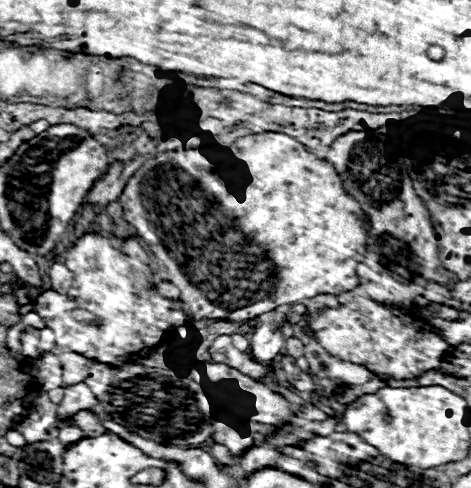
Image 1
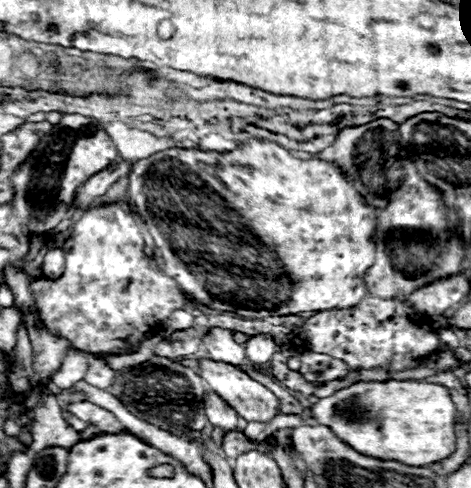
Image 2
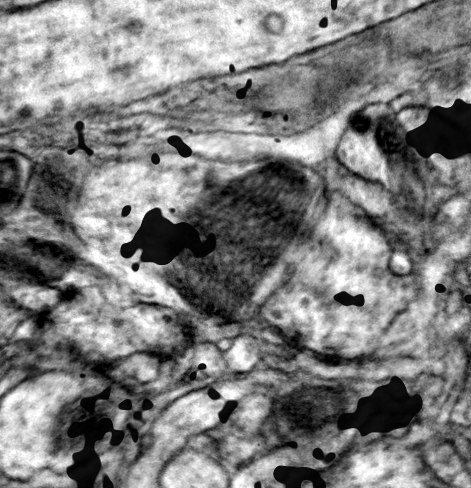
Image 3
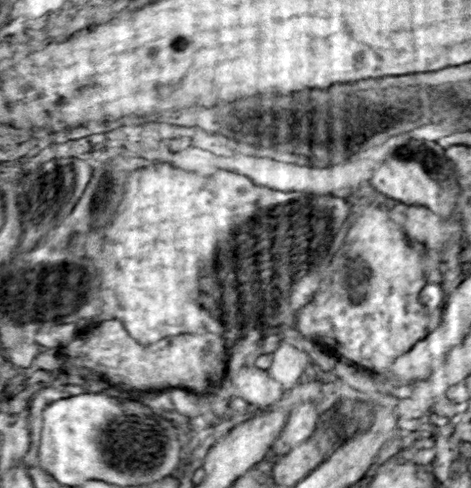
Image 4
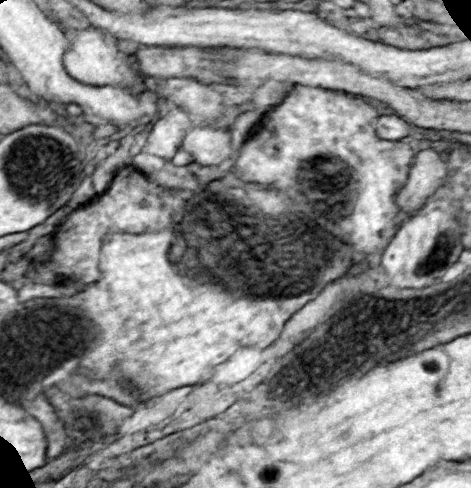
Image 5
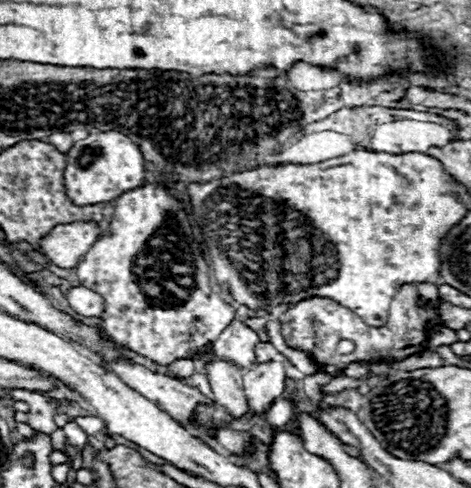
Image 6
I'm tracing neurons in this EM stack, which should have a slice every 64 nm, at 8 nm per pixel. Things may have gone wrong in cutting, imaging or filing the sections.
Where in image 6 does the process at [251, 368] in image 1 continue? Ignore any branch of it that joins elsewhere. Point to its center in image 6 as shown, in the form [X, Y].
[237, 343]

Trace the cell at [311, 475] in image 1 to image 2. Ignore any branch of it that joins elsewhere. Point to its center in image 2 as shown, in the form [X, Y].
[232, 443]

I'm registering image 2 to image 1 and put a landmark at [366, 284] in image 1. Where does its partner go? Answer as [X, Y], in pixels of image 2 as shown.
[371, 288]

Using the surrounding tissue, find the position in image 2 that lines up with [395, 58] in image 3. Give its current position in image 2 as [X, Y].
[50, 80]

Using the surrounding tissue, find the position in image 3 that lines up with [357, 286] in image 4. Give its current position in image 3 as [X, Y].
[322, 271]

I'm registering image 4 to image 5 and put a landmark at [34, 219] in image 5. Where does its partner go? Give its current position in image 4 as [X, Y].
[97, 399]

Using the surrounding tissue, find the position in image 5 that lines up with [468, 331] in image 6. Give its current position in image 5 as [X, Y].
[20, 266]

